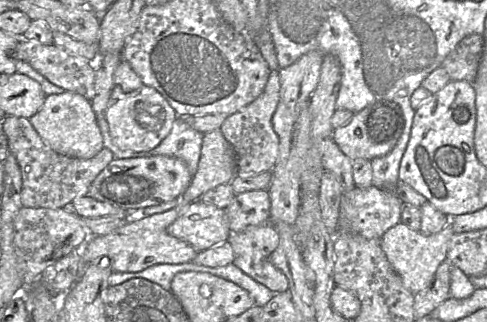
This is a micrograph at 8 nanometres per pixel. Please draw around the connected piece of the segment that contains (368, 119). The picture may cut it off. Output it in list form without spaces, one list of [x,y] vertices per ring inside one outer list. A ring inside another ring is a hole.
[[[379,100],[354,113],[351,120],[333,130],[332,139],[339,149],[351,160],[372,160],[388,154],[397,144],[405,126],[401,107],[388,100]]]

